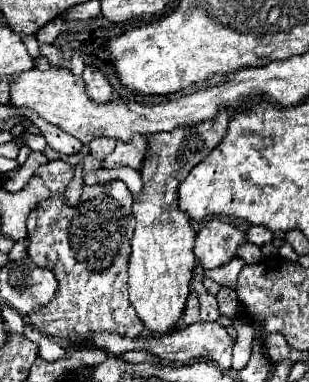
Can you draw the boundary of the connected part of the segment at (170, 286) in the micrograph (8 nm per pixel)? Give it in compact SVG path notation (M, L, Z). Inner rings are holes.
M219 111L211 123L199 123L199 127L177 127L163 135L151 135L149 153L141 167L143 191L133 197L133 215L137 227L131 239L129 257L129 301L133 303L139 319L153 333L171 333L183 315L193 269L197 265L193 255L195 229L187 213L179 211L177 189L179 183L191 173L191 169L205 159L213 147L227 133L229 115Z

